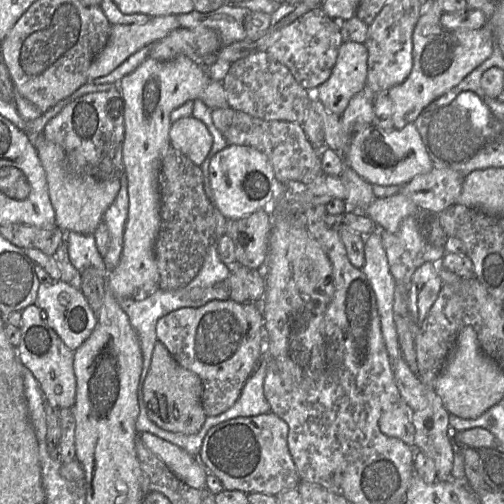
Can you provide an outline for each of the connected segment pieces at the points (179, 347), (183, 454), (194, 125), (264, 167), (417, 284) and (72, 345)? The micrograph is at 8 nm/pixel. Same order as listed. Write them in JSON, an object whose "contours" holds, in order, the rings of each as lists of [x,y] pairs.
{"contours":[[[[215,299],[201,307],[183,307],[161,317],[157,321],[156,334],[158,341],[166,346],[174,359],[183,368],[200,378],[205,414],[217,416],[234,405],[245,382],[255,371],[257,361],[262,358],[262,341],[265,336],[264,318],[260,307],[254,303]]],[[[149,432],[140,433],[140,437],[144,445],[157,455],[178,479],[196,489],[206,488],[209,472],[198,457]]],[[[193,116],[172,123],[169,138],[170,146],[182,152],[197,166],[201,166],[213,146],[213,137],[208,128]]],[[[228,145],[211,160],[210,187],[221,214],[227,219],[238,219],[261,209],[267,209],[281,191],[271,163],[259,150],[242,145]]],[[[425,262],[417,267],[410,283],[409,312],[418,327],[427,317],[442,285],[437,263]]],[[[55,281],[52,284],[40,283],[35,304],[45,314],[45,320],[49,327],[74,352],[91,335],[98,324],[97,316],[82,291],[62,281]]]]}

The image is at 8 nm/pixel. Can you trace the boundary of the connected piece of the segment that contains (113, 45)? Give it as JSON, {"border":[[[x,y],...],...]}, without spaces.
{"border":[[[176,15],[151,17],[145,24],[112,25],[108,43],[88,69],[88,81],[108,75],[129,56],[179,27]]]}

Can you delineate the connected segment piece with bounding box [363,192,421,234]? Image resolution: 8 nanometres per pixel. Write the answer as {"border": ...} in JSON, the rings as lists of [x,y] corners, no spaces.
{"border":[[[398,192],[394,195],[376,198],[363,212],[381,231],[397,234],[402,221],[421,211],[407,196]]]}

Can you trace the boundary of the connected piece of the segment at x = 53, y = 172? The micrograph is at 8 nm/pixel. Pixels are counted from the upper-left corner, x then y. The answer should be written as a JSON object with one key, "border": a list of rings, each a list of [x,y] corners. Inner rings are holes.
{"border":[[[43,133],[33,138],[33,145],[45,171],[49,197],[55,211],[56,225],[64,232],[93,234],[103,221],[105,211],[115,200],[120,190],[120,180],[99,180],[92,176],[72,173],[67,167],[64,149],[47,140]]]}

